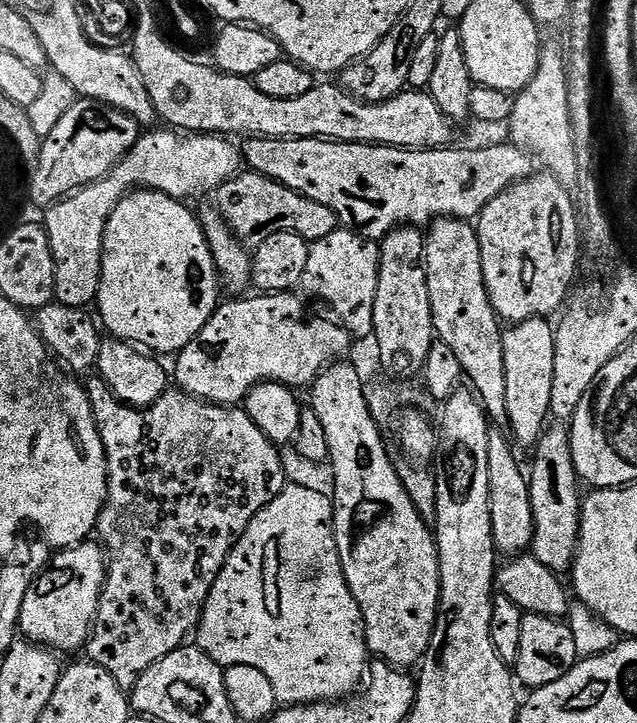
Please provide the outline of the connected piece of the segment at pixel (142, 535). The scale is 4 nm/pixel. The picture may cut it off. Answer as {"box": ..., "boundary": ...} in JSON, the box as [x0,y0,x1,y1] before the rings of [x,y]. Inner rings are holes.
{"box":[86,390,286,690],"boundary":[[[167,390],[155,401],[151,407],[142,409],[124,404],[112,394],[106,396],[92,396],[92,409],[96,425],[100,431],[100,437],[104,443],[104,453],[108,459],[108,495],[104,502],[104,509],[100,511],[98,521],[99,539],[106,549],[108,562],[108,577],[104,579],[104,590],[100,599],[100,609],[96,615],[96,623],[92,626],[92,634],[86,645],[87,659],[96,664],[102,670],[110,674],[118,682],[118,686],[130,690],[138,682],[138,678],[154,662],[166,658],[174,650],[178,650],[200,627],[200,617],[204,615],[204,603],[212,593],[214,582],[222,570],[222,566],[228,560],[230,550],[242,538],[246,526],[286,486],[284,480],[284,460],[280,457],[281,449],[272,443],[266,434],[249,418],[248,413],[240,406],[225,406],[222,404],[210,404],[191,396],[183,390]]]}

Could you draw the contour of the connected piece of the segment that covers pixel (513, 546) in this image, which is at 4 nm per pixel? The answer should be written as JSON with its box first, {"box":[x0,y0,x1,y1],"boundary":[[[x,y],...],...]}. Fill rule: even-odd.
{"box":[490,430,534,558],"boundary":[[[496,430],[490,435],[490,522],[492,523],[492,533],[494,534],[494,542],[496,543],[497,553],[503,554],[505,557],[512,558],[517,554],[524,554],[532,547],[532,539],[534,538],[534,510],[530,506],[530,490],[528,489],[530,480],[520,469],[520,464],[516,461],[516,456],[512,453],[513,445],[510,443],[509,437],[503,436],[503,431]]]}

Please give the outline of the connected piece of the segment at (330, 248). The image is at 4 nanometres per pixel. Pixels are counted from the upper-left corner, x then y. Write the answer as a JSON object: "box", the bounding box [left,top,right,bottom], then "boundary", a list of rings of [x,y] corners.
{"box":[302,226,379,337],"boundary":[[[341,226],[334,234],[326,234],[326,238],[311,241],[310,258],[306,262],[302,288],[309,297],[312,295],[325,300],[337,312],[335,315],[353,337],[371,337],[374,326],[374,298],[378,294],[379,269],[379,243],[368,240],[351,228]]]}

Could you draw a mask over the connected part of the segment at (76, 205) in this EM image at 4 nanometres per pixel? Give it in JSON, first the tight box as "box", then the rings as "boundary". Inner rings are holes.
{"box":[42,130,242,309],"boundary":[[[148,130],[141,135],[136,144],[131,150],[121,158],[120,163],[114,166],[114,170],[110,170],[110,174],[106,174],[101,180],[96,180],[92,184],[87,184],[85,188],[79,188],[78,191],[73,192],[71,196],[64,197],[63,200],[58,201],[47,209],[46,218],[43,217],[42,223],[45,228],[48,229],[48,237],[50,238],[50,246],[54,250],[54,262],[56,263],[56,300],[59,303],[66,306],[74,306],[75,308],[87,309],[88,303],[91,305],[95,301],[96,295],[100,293],[100,271],[102,270],[102,250],[104,249],[104,235],[106,234],[106,226],[108,225],[108,219],[110,214],[114,210],[114,206],[118,206],[118,202],[122,202],[122,198],[130,192],[137,190],[155,190],[157,192],[165,192],[168,196],[173,196],[176,200],[187,201],[188,196],[196,196],[199,192],[208,191],[208,194],[215,193],[216,189],[221,184],[225,184],[227,180],[232,179],[237,175],[242,168],[242,152],[239,147],[236,148],[231,139],[225,138],[219,134],[181,134],[176,130],[164,130],[168,132],[152,132],[156,130]]]}

